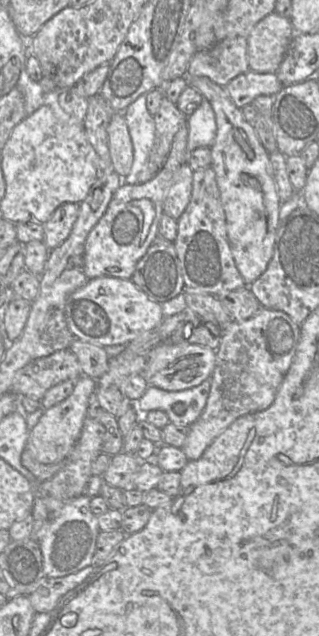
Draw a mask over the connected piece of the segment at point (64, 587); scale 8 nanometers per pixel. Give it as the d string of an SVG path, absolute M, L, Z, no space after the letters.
M89 565L64 577L44 577L27 597L37 613L51 613L70 591L84 582L95 570L95 565Z

